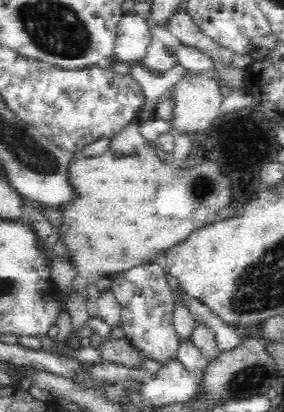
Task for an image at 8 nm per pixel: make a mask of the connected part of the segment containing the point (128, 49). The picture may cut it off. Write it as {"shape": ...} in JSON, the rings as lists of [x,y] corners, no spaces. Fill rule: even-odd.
{"shape":[[[136,14],[123,15],[117,26],[114,54],[117,60],[134,64],[146,58],[152,29],[147,19]]]}

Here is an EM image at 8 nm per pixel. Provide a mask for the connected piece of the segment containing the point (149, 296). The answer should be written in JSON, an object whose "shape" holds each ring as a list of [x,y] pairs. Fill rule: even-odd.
{"shape":[[[162,260],[132,267],[113,276],[111,289],[120,305],[120,322],[123,334],[138,352],[161,367],[178,362],[180,339],[173,328],[176,300],[164,276]]]}

